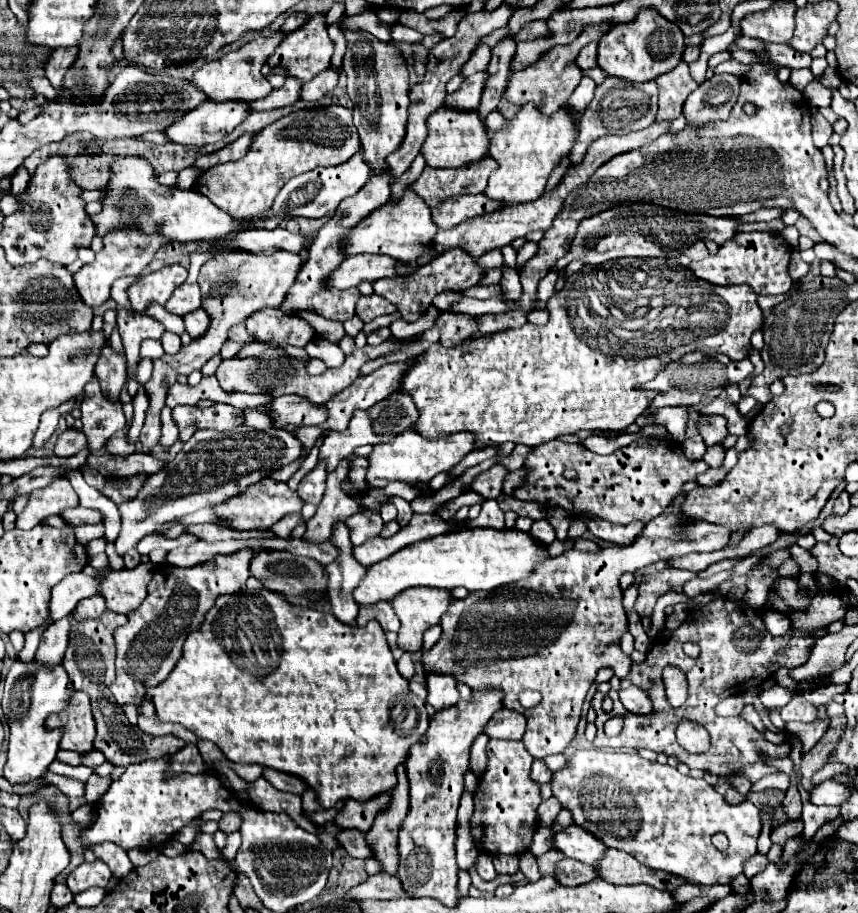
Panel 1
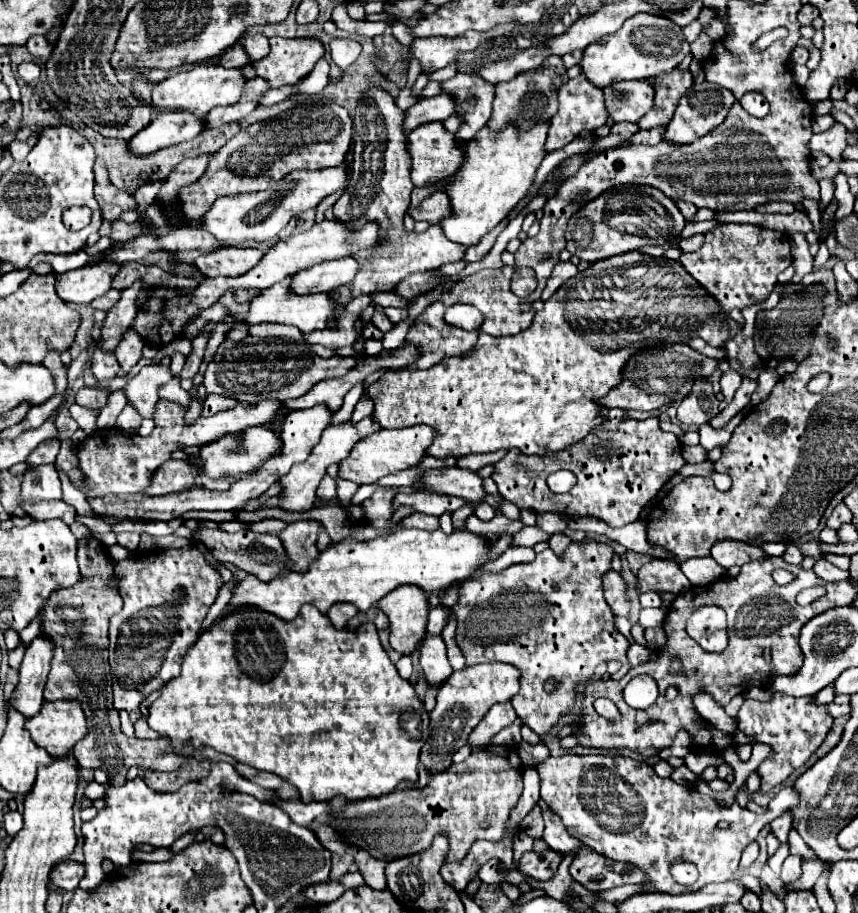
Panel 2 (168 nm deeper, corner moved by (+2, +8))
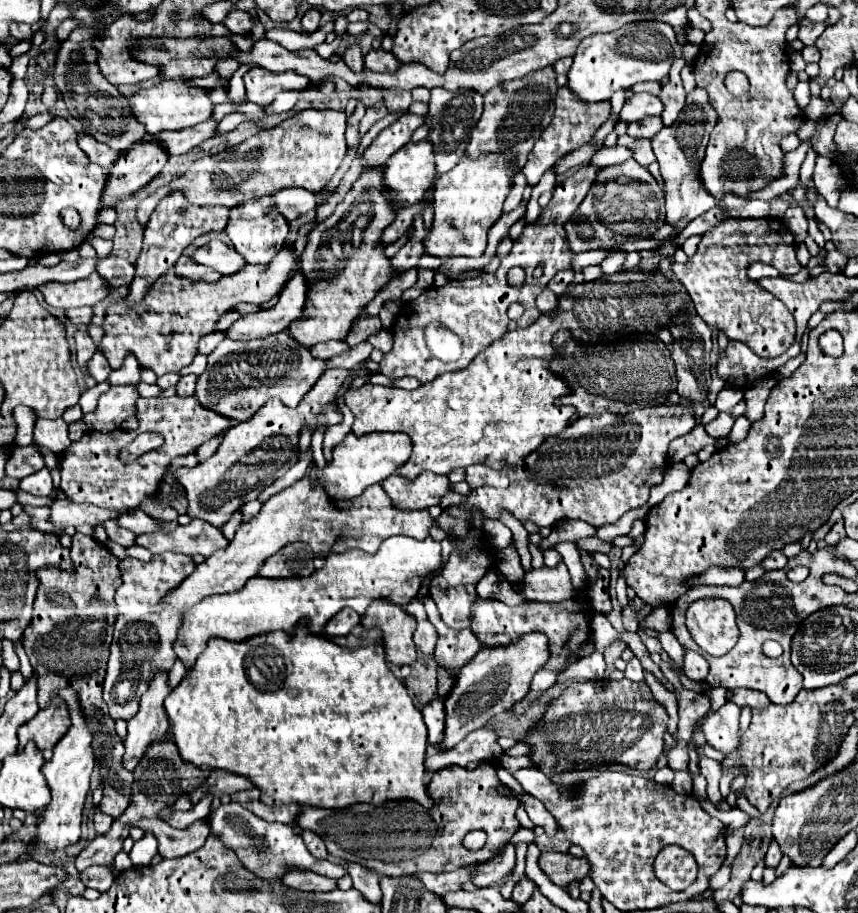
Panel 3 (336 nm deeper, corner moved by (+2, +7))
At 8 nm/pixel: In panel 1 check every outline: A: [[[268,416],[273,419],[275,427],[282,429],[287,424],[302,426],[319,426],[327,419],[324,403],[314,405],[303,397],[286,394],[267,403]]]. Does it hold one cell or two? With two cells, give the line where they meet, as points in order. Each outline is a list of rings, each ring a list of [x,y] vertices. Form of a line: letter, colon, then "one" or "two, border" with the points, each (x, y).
A: one

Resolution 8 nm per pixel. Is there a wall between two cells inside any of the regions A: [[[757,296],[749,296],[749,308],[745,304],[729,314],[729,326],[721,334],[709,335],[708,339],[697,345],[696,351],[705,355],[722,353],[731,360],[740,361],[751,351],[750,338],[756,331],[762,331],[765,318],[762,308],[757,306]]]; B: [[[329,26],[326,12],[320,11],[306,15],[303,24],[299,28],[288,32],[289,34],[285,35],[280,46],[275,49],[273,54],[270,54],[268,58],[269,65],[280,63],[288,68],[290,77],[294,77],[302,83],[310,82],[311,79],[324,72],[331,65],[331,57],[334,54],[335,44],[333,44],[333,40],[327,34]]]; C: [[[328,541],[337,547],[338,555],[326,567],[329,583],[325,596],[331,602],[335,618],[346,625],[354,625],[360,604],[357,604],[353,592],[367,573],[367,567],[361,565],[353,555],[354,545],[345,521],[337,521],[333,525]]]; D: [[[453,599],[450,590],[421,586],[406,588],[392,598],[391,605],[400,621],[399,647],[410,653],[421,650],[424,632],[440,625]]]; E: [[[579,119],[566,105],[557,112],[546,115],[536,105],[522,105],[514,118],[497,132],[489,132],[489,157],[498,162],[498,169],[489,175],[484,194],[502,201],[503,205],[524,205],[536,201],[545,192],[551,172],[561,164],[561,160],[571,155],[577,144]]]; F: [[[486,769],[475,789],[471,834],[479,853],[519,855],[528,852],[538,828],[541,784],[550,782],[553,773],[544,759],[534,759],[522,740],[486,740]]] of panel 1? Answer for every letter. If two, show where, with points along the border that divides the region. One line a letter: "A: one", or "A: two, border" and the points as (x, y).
A: one
B: one
C: one
D: one
E: one
F: two, border (534, 759), (529, 768), (529, 775), (540, 784)

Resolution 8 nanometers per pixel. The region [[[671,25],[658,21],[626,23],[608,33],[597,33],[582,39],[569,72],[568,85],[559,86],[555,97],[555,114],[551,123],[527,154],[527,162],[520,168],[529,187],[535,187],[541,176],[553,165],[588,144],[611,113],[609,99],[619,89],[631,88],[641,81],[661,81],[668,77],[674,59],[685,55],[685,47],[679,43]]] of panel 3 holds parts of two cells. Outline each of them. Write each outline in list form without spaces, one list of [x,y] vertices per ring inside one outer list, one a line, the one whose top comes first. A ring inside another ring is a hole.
[[[658,21],[626,23],[608,33],[597,33],[582,39],[568,77],[569,88],[586,102],[608,101],[615,91],[631,88],[641,81],[661,81],[668,77],[674,59],[685,55],[671,25]]]
[[[569,85],[559,86],[555,97],[555,114],[551,123],[544,127],[544,131],[534,144],[531,152],[527,154],[527,162],[520,168],[520,173],[526,179],[529,187],[535,187],[539,183],[541,176],[553,165],[571,154],[572,151],[580,149],[582,145],[588,144],[596,135],[603,123],[605,123],[611,113],[610,101],[586,102],[574,94]]]

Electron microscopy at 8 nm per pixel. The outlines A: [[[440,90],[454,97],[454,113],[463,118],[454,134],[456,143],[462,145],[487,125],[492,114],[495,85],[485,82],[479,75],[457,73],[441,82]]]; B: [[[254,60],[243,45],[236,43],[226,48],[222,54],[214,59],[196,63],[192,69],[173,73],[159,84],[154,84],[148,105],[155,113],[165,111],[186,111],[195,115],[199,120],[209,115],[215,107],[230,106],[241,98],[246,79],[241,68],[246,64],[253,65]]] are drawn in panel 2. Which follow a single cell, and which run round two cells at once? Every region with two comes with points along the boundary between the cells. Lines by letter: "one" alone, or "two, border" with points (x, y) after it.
A: one
B: two, border (211, 61), (217, 65), (233, 66), (240, 69)

